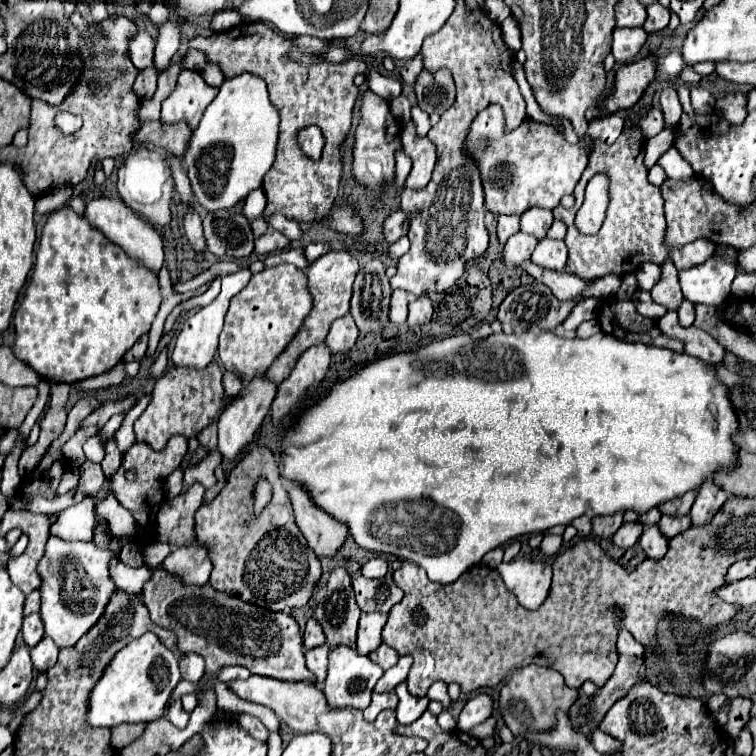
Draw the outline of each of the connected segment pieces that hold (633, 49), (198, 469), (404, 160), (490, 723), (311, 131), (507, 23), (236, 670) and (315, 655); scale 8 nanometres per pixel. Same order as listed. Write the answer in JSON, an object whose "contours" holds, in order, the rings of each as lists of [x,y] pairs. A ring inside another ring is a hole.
{"contours":[[[[615,28],[613,32],[613,56],[617,62],[631,60],[645,44],[647,34],[643,28]]],[[[216,448],[199,464],[185,469],[183,478],[184,489],[187,490],[195,482],[201,483],[206,490],[213,487],[217,483],[214,470],[222,461],[222,455]]],[[[403,150],[396,153],[396,188],[403,188],[404,181],[407,178],[412,167],[411,159],[404,153]]],[[[491,716],[491,718],[487,718],[483,724],[479,724],[479,726],[471,728],[467,734],[469,734],[469,736],[475,736],[475,738],[479,738],[479,740],[483,740],[483,738],[487,738],[487,736],[493,736],[495,722],[497,722],[497,718],[495,718],[495,716]]],[[[317,126],[303,128],[303,130],[299,132],[299,144],[301,144],[303,152],[305,152],[309,158],[317,160],[319,154],[321,154],[321,148],[323,148],[323,134],[321,134],[321,130],[319,130]]],[[[513,16],[505,18],[501,22],[501,30],[503,30],[505,42],[509,44],[509,48],[513,48],[513,52],[517,52],[521,48],[521,30],[517,28],[517,20],[513,20]]],[[[223,666],[223,670],[217,672],[219,682],[231,682],[231,680],[247,680],[251,672],[241,666]]],[[[327,644],[305,652],[307,668],[315,674],[317,686],[323,686],[323,680],[325,680],[325,674],[327,674],[327,654],[329,654],[329,646]]]]}

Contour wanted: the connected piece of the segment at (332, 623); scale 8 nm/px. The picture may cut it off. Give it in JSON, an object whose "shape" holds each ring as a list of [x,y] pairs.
{"shape":[[[335,568],[329,576],[325,598],[315,608],[315,620],[321,624],[331,648],[343,644],[355,648],[359,606],[351,588],[347,570]]]}

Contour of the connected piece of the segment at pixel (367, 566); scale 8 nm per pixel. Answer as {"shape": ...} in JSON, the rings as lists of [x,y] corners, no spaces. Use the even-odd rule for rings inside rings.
{"shape":[[[373,558],[363,564],[361,574],[365,578],[383,578],[387,574],[387,562],[383,558]]]}

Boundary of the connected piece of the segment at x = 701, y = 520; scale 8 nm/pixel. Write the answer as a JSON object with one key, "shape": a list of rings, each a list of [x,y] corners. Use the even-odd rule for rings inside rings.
{"shape":[[[705,480],[701,484],[701,490],[693,502],[693,508],[691,508],[691,520],[695,526],[699,524],[707,524],[715,512],[723,506],[723,502],[727,500],[727,492],[723,488],[719,488],[717,484],[713,484],[711,480]]]}

